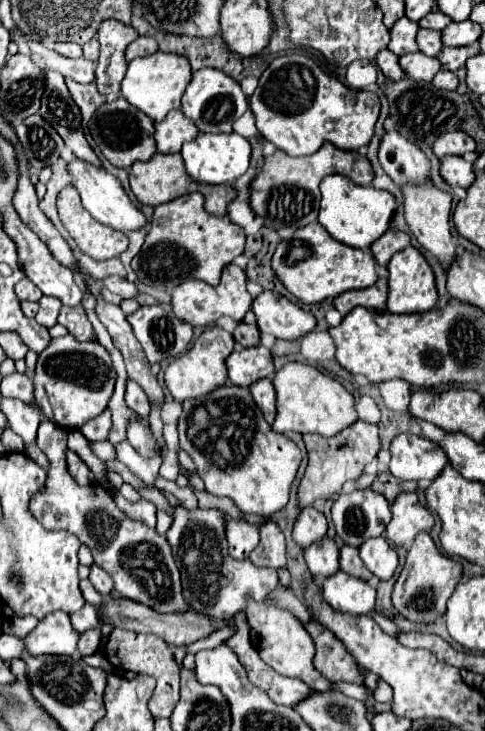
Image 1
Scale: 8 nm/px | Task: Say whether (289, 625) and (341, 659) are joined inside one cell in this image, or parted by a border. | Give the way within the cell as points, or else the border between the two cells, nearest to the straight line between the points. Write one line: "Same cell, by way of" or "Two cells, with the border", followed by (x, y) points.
Two cells, with the border (305, 625), (316, 646), (313, 666), (325, 678), (331, 681)

